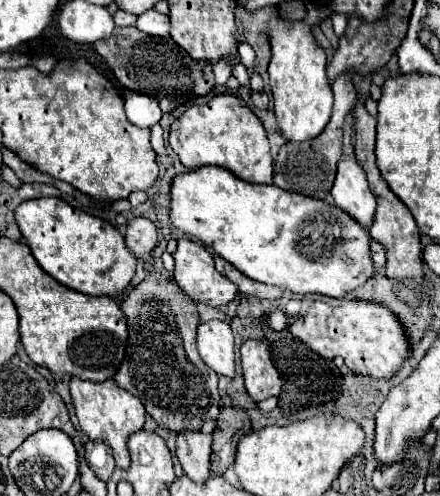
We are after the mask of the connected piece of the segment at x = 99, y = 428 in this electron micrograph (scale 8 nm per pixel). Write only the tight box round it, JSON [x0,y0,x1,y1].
[70,376,146,468]

